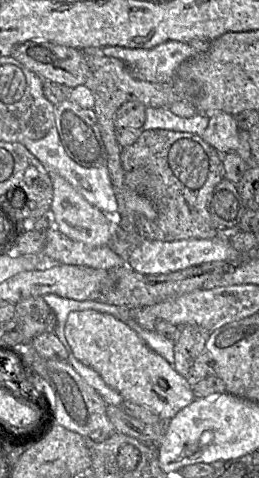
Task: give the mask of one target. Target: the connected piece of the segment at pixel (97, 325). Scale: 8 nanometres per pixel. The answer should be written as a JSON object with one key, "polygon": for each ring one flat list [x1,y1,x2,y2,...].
{"polygon":[[95,310,73,311,67,317,64,334,77,360,95,370,124,400,154,410,162,421,169,421,195,399,192,380,181,376,161,355,150,349,132,328,111,314]]}

